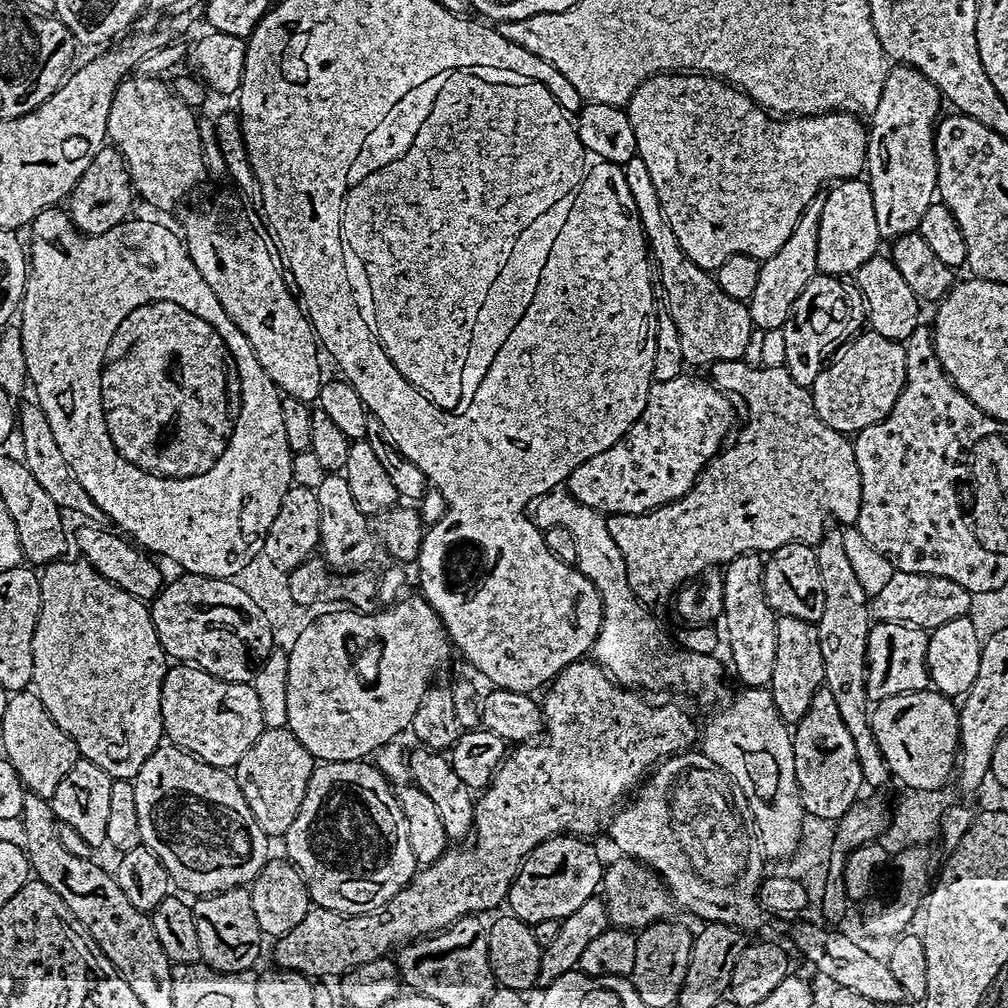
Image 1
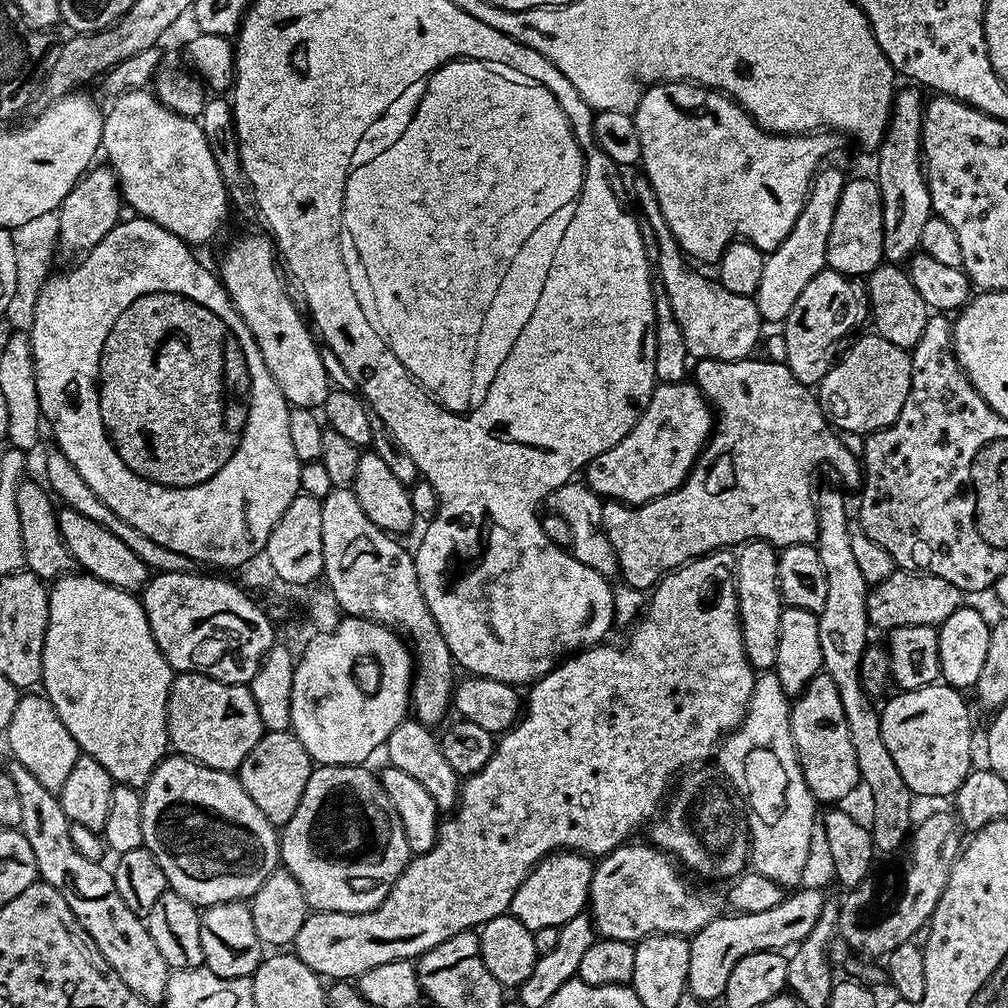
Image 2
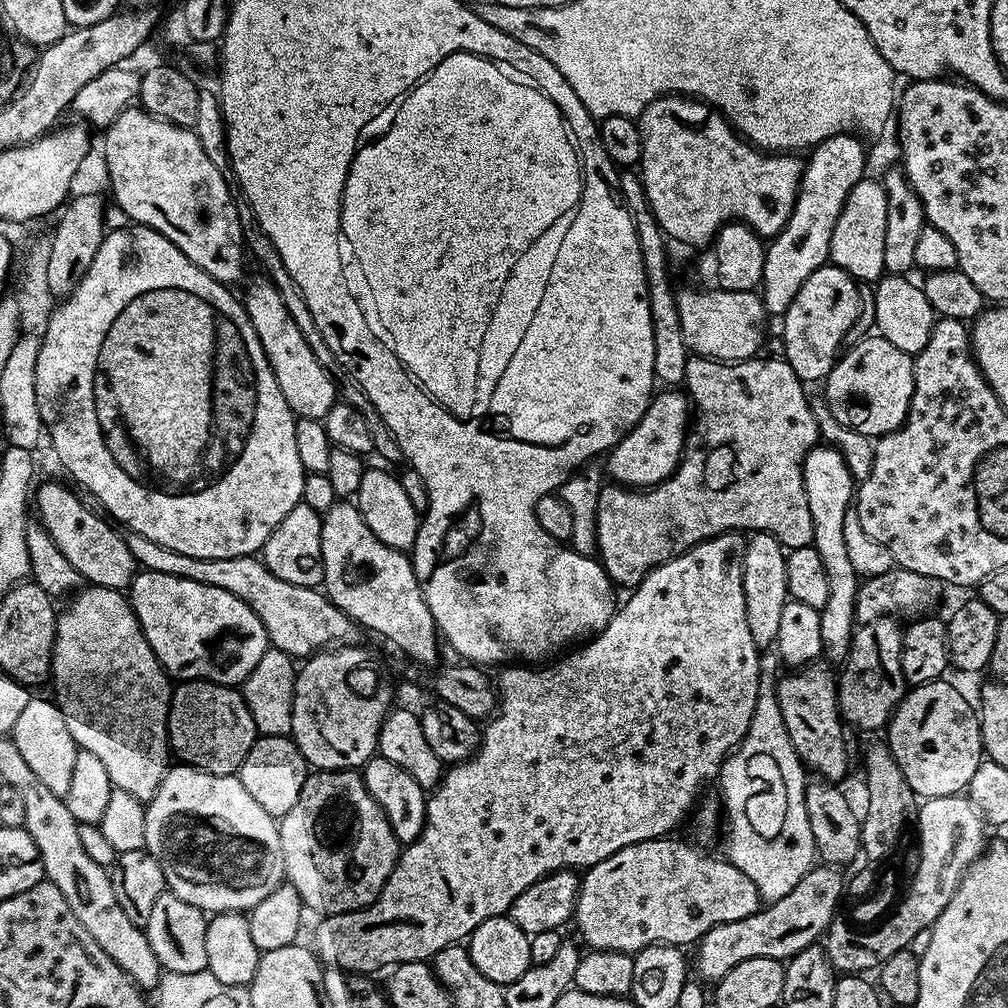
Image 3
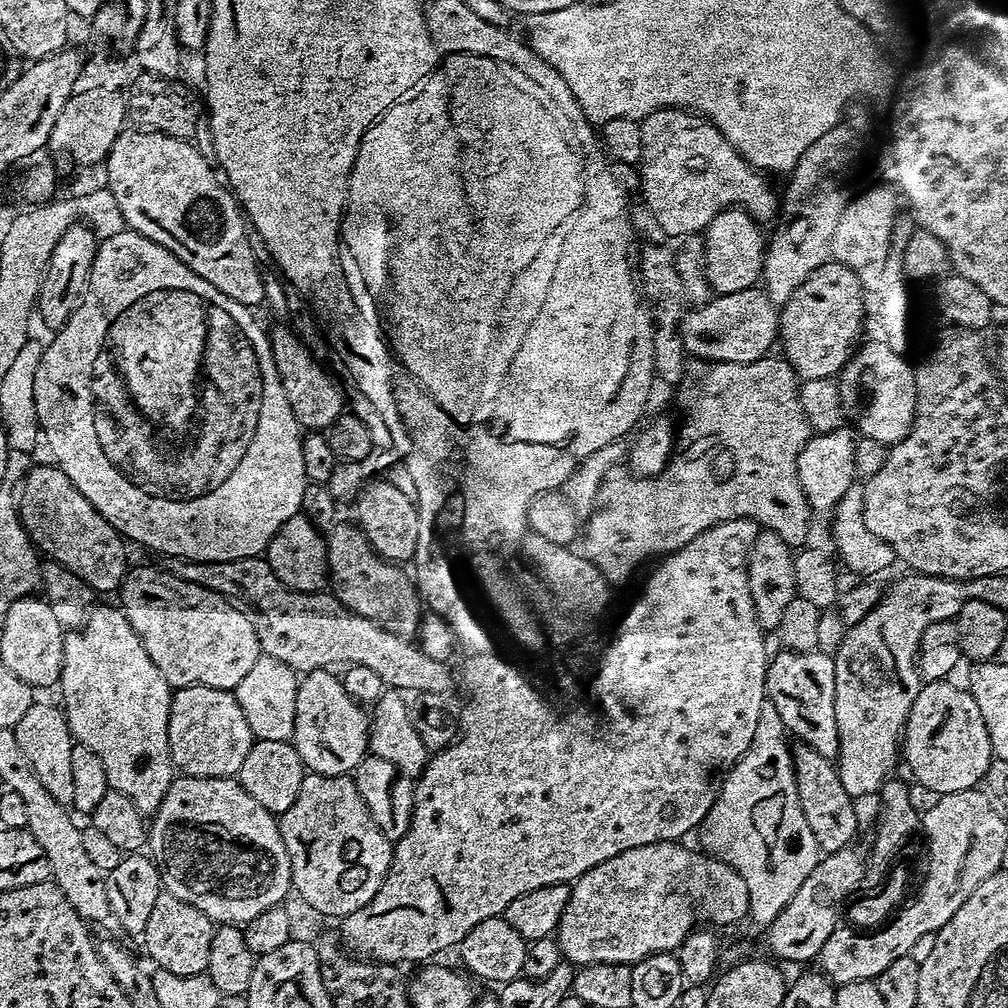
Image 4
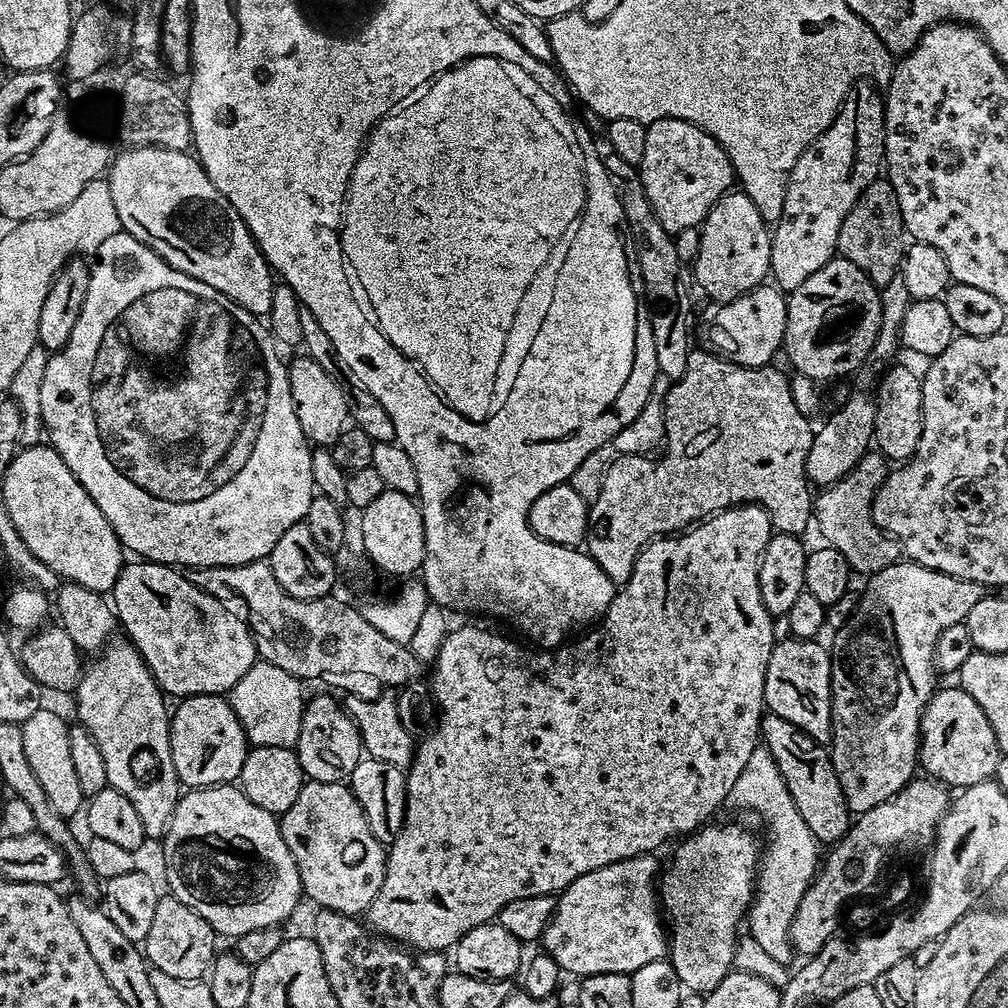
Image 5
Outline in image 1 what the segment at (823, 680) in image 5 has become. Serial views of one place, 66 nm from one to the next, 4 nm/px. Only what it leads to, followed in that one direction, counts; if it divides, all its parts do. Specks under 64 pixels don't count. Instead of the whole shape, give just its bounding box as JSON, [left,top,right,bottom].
[791,690,865,822]

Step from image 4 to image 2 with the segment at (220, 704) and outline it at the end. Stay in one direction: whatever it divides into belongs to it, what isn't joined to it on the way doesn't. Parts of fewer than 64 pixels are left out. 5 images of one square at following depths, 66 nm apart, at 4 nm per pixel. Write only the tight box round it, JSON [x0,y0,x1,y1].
[168,672,265,773]

